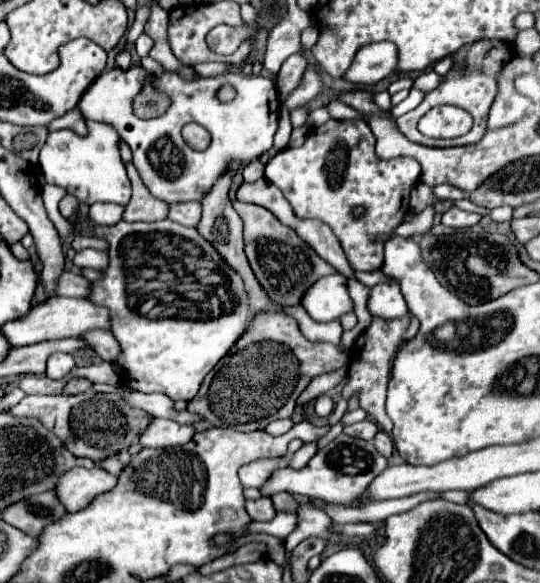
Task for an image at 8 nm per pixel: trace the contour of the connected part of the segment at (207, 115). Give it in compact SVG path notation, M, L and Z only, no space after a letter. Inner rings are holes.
M142 66L126 72L120 68L108 70L94 80L88 92L80 98L78 108L86 120L108 124L118 132L118 136L132 150L132 164L136 166L142 182L158 200L168 204L202 200L232 164L248 164L272 148L274 134L278 130L280 102L276 86L270 78L228 72L216 78L198 78L186 82L180 76L166 72L162 76L150 76L152 85L168 94L172 104L164 116L140 120L132 114L132 104L146 80L146 74L148 72ZM226 84L236 90L236 98L232 102L218 100L218 90ZM188 122L196 122L210 132L212 142L206 150L196 152L182 140L180 130Z

